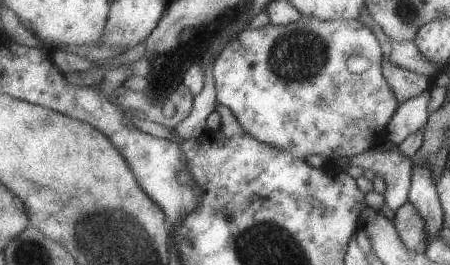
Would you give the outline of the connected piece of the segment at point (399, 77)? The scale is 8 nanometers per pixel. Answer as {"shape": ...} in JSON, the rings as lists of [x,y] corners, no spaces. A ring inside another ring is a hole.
{"shape":[[[383,56],[382,73],[387,79],[391,91],[395,93],[399,104],[421,95],[429,89],[429,83],[431,83],[425,75],[405,70],[403,67],[391,63],[386,56]]]}

